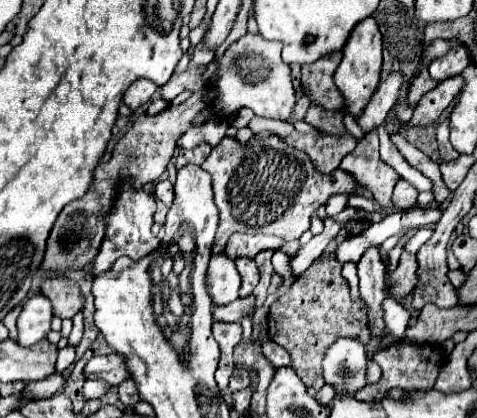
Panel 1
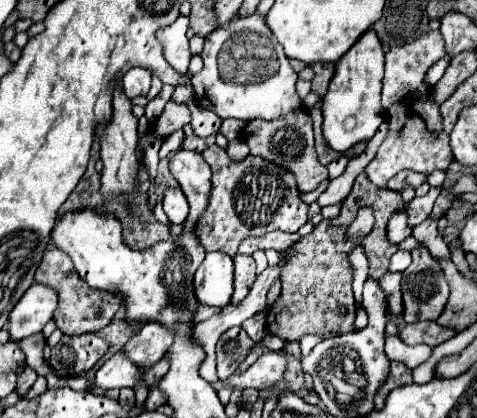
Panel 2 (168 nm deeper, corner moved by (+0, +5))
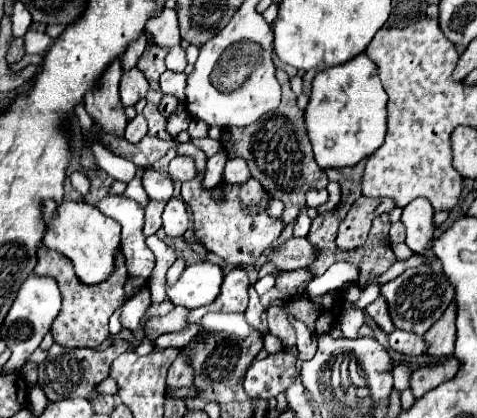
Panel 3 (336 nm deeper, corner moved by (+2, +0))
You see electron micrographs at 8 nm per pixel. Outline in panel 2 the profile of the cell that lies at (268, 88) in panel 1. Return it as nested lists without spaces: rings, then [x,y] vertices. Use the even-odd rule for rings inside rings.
[[[257,14],[249,18],[235,16],[231,22],[227,22],[223,28],[217,28],[205,38],[205,48],[201,52],[201,58],[205,62],[203,70],[193,74],[193,90],[195,100],[199,106],[215,112],[219,118],[241,118],[241,120],[275,120],[281,116],[287,116],[303,106],[303,100],[299,98],[295,90],[297,72],[291,68],[289,58],[285,56],[283,48],[277,44],[277,40],[271,36],[271,30],[267,28],[265,20]]]

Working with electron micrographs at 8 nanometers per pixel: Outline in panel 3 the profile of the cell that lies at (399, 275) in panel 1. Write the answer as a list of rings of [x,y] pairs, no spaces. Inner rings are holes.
[[[377,297],[371,305],[367,305],[365,313],[385,331],[385,333],[393,333],[393,323],[389,321],[389,311],[385,301],[381,301],[381,297]]]

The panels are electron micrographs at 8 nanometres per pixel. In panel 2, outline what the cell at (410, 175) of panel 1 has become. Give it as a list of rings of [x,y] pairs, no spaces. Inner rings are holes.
[[[369,28],[335,64],[335,74],[323,98],[323,136],[333,150],[345,152],[355,142],[371,140],[377,132],[385,116],[381,103],[382,80],[383,48],[375,30]]]

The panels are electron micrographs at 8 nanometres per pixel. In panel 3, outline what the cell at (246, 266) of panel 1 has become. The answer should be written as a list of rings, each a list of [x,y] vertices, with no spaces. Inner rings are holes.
[[[227,267],[225,269],[225,279],[221,285],[221,293],[217,295],[217,299],[213,301],[213,305],[206,305],[189,313],[189,323],[199,323],[201,317],[207,311],[213,313],[245,313],[247,309],[247,271],[245,269],[233,269]]]

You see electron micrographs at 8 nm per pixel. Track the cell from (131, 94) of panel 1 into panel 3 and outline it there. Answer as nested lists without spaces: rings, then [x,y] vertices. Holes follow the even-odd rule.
[[[135,67],[131,71],[125,71],[121,77],[121,85],[119,85],[119,93],[121,93],[121,105],[129,107],[135,105],[139,99],[143,99],[147,95],[147,81],[145,75]]]

